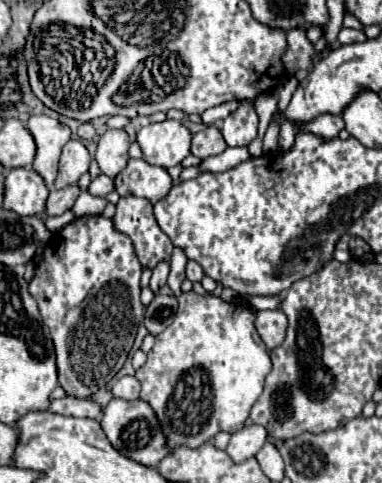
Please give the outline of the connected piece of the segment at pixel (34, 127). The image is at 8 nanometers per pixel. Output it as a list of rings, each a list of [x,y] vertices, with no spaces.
[[[43,114],[31,116],[27,122],[27,128],[33,134],[37,144],[33,170],[43,176],[49,188],[53,188],[53,180],[57,176],[57,166],[59,166],[59,154],[61,154],[61,148],[71,140],[71,130],[59,120]]]

